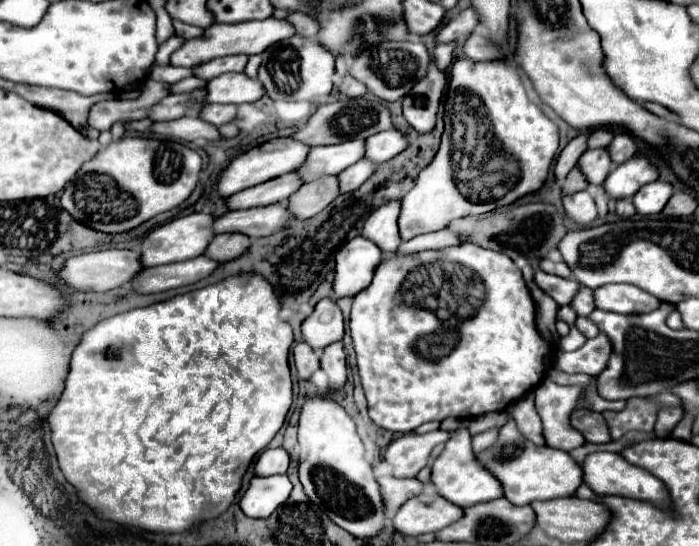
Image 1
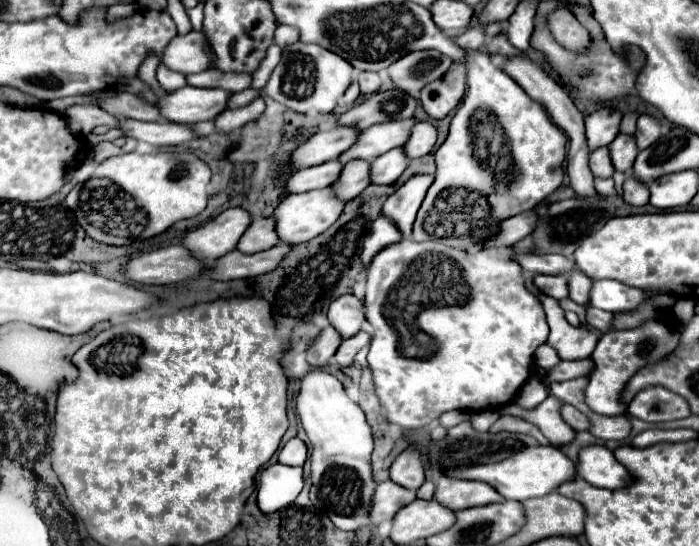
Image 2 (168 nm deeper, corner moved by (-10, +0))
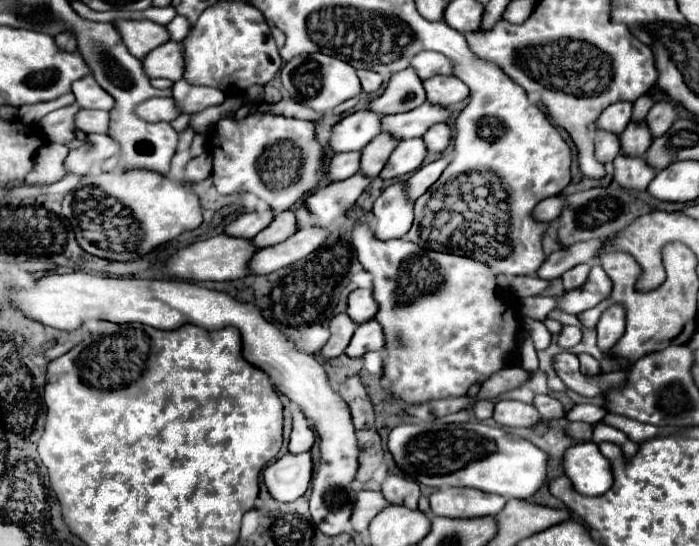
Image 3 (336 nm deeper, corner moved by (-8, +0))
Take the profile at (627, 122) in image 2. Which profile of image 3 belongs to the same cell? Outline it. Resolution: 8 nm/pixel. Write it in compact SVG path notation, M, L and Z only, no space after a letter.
M642 95L636 103L634 103L634 111L632 111L632 119L638 119L638 121L642 121L646 115L648 115L648 111L650 111L650 107L654 105L656 101L654 101L654 97L650 97L650 95Z

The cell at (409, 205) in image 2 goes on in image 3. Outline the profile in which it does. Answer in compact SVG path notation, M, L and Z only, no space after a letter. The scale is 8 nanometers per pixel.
M442 157L438 161L432 161L428 165L422 165L420 169L416 169L412 173L412 177L408 179L408 187L410 187L410 199L418 199L418 195L422 195L434 181L438 181L438 177L442 175L442 171L448 167L450 159Z

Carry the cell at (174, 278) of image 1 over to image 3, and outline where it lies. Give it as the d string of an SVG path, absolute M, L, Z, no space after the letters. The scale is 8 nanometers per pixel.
M304 227L300 231L296 231L290 239L286 239L286 243L278 243L274 247L264 247L260 249L252 261L250 261L250 269L254 273L272 273L278 271L286 265L296 263L298 259L304 259L306 255L310 255L312 251L316 251L330 235L330 229L322 229L322 227Z

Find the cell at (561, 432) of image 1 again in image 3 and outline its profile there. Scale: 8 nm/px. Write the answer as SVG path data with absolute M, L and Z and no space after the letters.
M500 401L494 409L494 421L504 427L530 427L540 421L540 413L522 401Z

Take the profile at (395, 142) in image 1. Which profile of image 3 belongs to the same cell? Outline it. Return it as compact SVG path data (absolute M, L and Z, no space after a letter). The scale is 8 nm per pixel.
M442 123L442 125L434 125L430 127L430 131L424 135L426 139L426 147L428 153L442 153L448 149L450 141L452 141L452 127Z

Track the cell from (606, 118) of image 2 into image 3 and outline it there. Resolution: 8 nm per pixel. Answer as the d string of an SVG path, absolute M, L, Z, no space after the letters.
M614 103L598 119L598 127L614 133L622 133L632 119L632 103Z

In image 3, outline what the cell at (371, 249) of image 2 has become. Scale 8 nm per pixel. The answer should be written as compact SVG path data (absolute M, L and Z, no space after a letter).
M396 181L384 189L384 193L374 203L374 217L376 227L374 233L378 239L396 239L404 237L414 219L414 201L408 199L406 181Z

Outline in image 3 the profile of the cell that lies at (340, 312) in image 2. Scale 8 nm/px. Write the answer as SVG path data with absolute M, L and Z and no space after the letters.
M356 289L348 297L348 315L356 323L364 323L378 313L378 303L372 297L372 289Z

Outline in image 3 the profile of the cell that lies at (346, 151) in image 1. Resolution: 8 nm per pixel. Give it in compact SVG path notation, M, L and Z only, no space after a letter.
M422 103L414 111L400 113L400 115L386 115L382 117L382 131L390 131L390 135L398 135L398 139L422 137L432 125L446 123L452 111L448 107Z

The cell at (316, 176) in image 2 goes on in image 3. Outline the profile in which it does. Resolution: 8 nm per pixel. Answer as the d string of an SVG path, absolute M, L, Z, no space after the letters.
M360 151L350 153L336 153L328 167L328 177L332 181L342 181L360 171Z

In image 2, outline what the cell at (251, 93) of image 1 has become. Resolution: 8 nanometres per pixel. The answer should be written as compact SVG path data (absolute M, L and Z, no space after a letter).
M188 85L160 99L160 111L164 119L174 123L200 123L216 119L226 109L230 97L232 93L226 89L200 89Z

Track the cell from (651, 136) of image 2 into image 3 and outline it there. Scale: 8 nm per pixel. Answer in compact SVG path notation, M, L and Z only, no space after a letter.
M658 101L652 109L650 109L650 113L648 113L648 117L646 117L646 123L650 125L650 129L652 129L652 135L654 137L660 137L674 121L676 121L676 117L678 117L678 107L676 107L676 103L672 103L672 101Z

